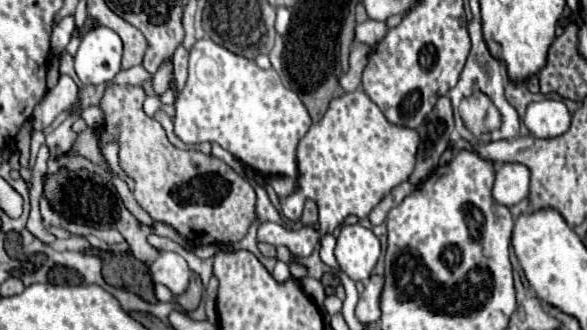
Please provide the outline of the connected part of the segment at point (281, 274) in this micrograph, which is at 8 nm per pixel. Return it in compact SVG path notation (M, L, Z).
M276 262L272 276L274 276L274 280L278 280L280 284L284 284L286 280L292 280L292 278L294 278L294 276L290 274L290 270L288 270L288 264L284 264L284 262Z

